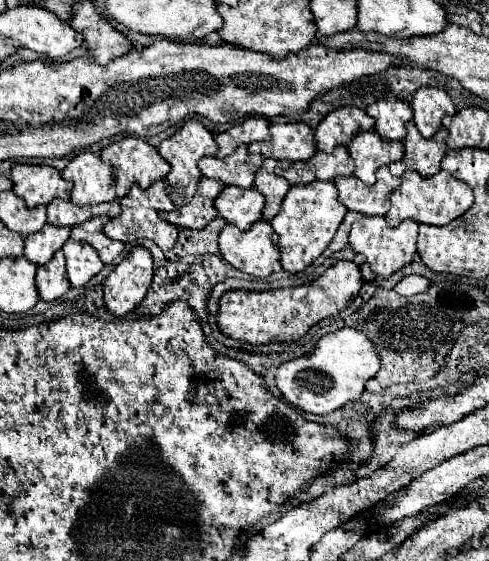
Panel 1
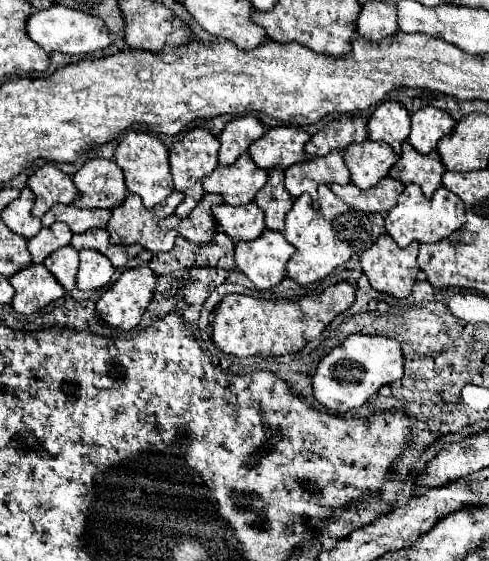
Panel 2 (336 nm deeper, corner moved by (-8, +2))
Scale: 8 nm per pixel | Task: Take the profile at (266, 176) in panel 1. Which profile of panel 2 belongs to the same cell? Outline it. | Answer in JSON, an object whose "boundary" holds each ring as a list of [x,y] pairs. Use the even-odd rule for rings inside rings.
{"boundary":[[[283,168],[269,170],[267,184],[257,192],[255,202],[265,212],[265,224],[269,230],[283,230],[285,214],[293,206],[293,198],[283,186]]]}

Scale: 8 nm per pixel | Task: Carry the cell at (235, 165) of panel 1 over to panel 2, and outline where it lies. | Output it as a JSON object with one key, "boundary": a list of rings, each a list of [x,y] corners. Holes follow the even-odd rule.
{"boundary":[[[245,152],[231,166],[217,166],[211,176],[203,180],[205,192],[221,194],[227,204],[249,204],[257,190],[267,182],[267,170],[253,164]]]}

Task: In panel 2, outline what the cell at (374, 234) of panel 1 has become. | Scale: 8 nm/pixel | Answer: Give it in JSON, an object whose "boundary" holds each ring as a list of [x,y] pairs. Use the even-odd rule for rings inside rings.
{"boundary":[[[381,234],[371,248],[367,248],[363,252],[363,256],[359,258],[359,264],[363,268],[363,274],[369,278],[369,284],[379,290],[379,292],[387,292],[395,298],[407,298],[411,294],[411,286],[417,280],[419,274],[419,264],[417,264],[417,252],[419,252],[419,244],[413,242],[407,248],[399,248],[397,242],[393,242],[393,238],[389,234]]]}

